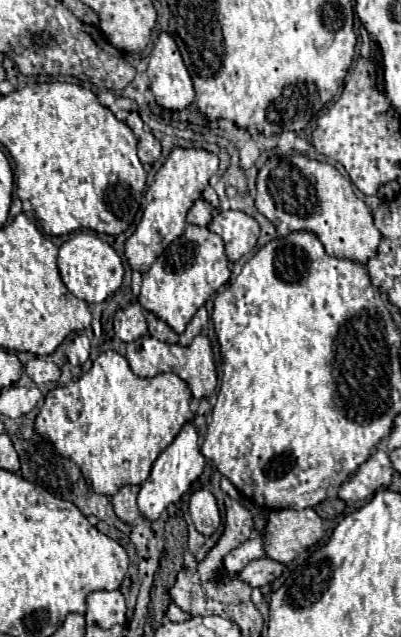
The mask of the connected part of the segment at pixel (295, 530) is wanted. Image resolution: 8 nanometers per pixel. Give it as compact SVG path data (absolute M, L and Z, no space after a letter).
M313 509L273 511L269 513L269 523L265 527L267 557L289 563L311 545L319 543L325 533L323 519Z

